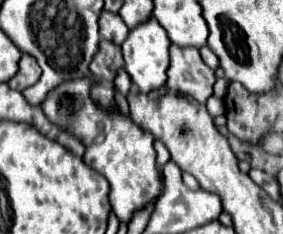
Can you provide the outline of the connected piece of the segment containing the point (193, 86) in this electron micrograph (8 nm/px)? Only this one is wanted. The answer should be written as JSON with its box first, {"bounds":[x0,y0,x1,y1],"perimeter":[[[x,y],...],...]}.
{"bounds":[167,45,215,103],"perimeter":[[[171,45],[169,49],[171,65],[167,71],[167,87],[191,95],[199,103],[205,103],[213,93],[215,75],[213,69],[207,67],[199,55],[199,49],[195,47],[177,47]]]}

